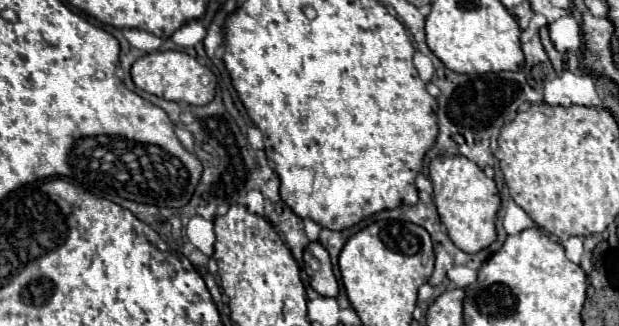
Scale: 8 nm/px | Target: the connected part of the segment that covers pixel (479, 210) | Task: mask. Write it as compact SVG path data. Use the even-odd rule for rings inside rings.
M439 155L429 165L429 179L433 183L433 201L439 211L441 223L447 227L449 237L461 251L477 253L487 249L497 239L495 217L501 207L499 191L493 179L489 179L473 161L463 155L447 157Z

